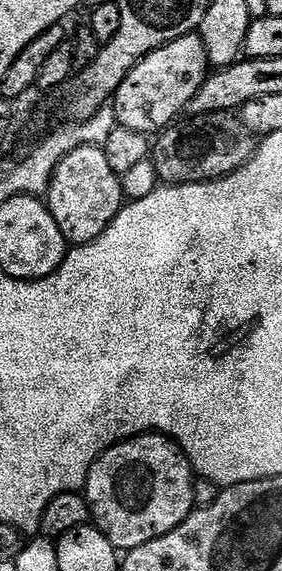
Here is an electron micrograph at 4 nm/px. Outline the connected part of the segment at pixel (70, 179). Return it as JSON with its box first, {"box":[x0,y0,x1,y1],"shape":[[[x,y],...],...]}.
{"box":[48,143,127,246],"shape":[[[78,143],[77,147],[68,149],[61,159],[52,165],[48,177],[49,212],[59,222],[66,241],[70,245],[80,246],[96,241],[105,235],[113,219],[119,215],[127,200],[127,193],[122,188],[121,177],[107,162],[104,147],[93,144]]]}

